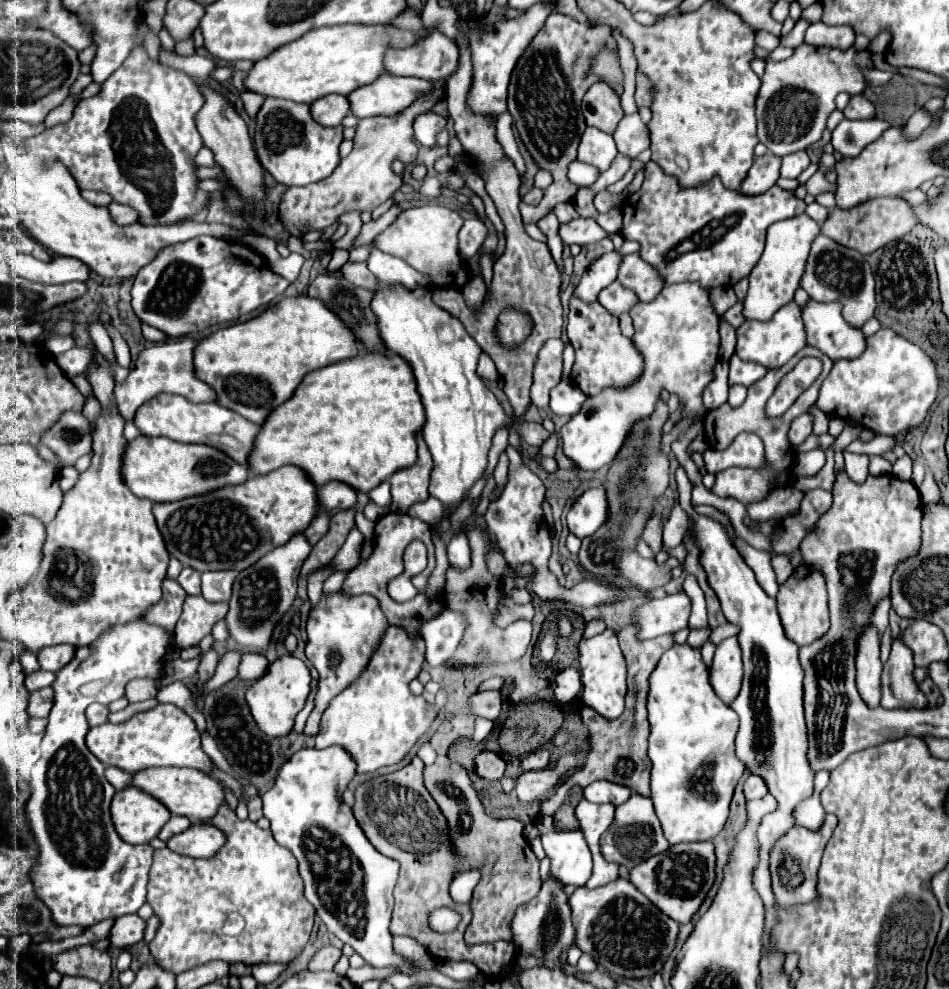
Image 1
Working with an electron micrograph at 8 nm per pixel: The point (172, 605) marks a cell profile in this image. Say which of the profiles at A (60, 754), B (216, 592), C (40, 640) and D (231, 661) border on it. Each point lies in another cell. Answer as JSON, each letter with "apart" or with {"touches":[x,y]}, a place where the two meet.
{"A":{"touches":[158,626]},"B":"apart","C":{"touches":[159,601]},"D":"apart"}

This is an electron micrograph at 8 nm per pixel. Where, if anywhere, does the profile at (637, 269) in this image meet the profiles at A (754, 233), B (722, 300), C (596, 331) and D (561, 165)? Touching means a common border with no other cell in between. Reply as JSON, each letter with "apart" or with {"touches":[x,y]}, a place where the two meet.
{"A":{"touches":[653,268]},"B":"apart","C":"apart","D":"apart"}

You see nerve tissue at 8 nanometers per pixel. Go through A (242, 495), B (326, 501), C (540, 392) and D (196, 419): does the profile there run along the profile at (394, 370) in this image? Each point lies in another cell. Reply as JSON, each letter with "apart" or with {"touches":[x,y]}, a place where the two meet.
{"A":{"touches":[289,465]},"B":{"touches":[343,482]},"C":"apart","D":{"touches":[253,446]}}

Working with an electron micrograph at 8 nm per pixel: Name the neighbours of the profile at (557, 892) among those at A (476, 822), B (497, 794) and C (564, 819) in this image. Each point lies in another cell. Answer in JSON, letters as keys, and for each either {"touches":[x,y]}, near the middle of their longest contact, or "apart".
{"A":{"touches":[517,909]},"B":"apart","C":"apart"}

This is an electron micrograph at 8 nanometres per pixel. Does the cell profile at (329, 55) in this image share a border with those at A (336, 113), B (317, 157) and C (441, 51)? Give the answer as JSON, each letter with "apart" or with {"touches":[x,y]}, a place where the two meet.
{"A":{"touches":[330,94]},"B":{"touches":[288,100]},"C":{"touches":[402,49]}}

